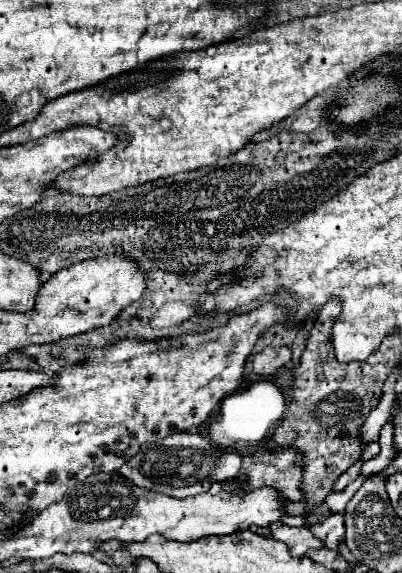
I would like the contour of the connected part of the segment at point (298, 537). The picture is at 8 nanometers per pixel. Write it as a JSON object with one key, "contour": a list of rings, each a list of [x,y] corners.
{"contour":[[[276,521],[268,529],[276,541],[282,541],[288,545],[288,551],[292,557],[302,557],[302,555],[306,555],[306,551],[322,547],[322,541],[318,541],[312,535],[312,531],[306,527],[288,527],[288,525],[282,525]]]}

